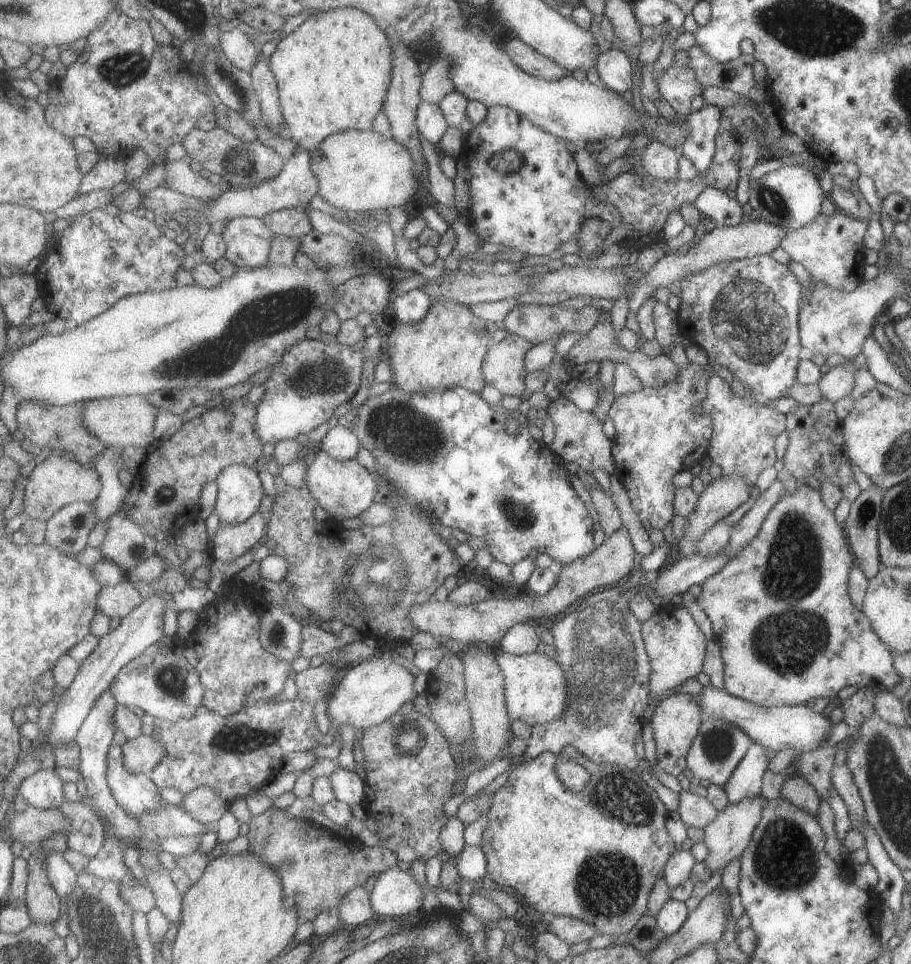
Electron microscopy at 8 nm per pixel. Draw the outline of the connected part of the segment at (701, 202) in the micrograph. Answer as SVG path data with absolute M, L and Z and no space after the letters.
M706 187L693 202L703 216L710 218L718 226L731 227L740 224L742 207L736 200L729 199L720 190Z

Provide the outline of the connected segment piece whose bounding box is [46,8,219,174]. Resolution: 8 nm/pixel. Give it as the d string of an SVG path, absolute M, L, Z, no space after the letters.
M117 8L109 16L108 20L106 21L106 24L103 27L100 27L99 29L97 29L95 32L93 32L86 39L86 41L87 41L87 46L86 46L85 50L80 54L80 56L76 60L76 62L67 68L68 69L67 74L64 76L64 78L61 80L55 80L55 82L53 82L53 84L51 84L51 89L49 90L49 93L48 93L48 97L50 98L50 104L46 107L46 120L58 132L63 133L64 136L67 136L68 138L71 138L71 139L77 138L77 136L83 136L83 137L89 138L93 142L93 144L95 144L97 152L102 157L110 158L112 155L119 155L119 156L125 157L125 156L127 156L128 153L131 153L131 152L137 150L137 148L141 148L146 153L147 160L148 160L148 165L147 165L146 172L145 172L145 174L146 174L147 169L150 171L151 168L153 168L153 164L155 164L155 162L157 162L157 160L162 160L162 159L164 160L165 158L167 158L167 152L169 152L169 148L171 148L171 146L173 146L173 144L177 144L177 143L182 144L185 141L185 138L193 130L202 130L203 132L207 132L207 131L213 131L215 128L218 127L219 120L217 119L217 116L216 116L216 106L214 104L214 101L216 100L215 97L205 95L203 92L200 92L197 89L196 80L191 72L190 64L187 64L187 63L183 62L183 60L181 60L181 56L179 56L178 49L175 49L171 44L168 46L163 46L161 44L157 44L157 40L155 40L155 36L153 36L153 30L151 30L151 24L149 24L149 22L147 20L143 20L143 19L133 20L133 18L129 18L129 16L127 16L127 14L123 14L123 12L120 12L119 9Z

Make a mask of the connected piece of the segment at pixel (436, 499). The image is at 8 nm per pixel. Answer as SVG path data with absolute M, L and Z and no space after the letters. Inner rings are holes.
M395 386L392 390L379 396L368 398L356 413L359 422L355 426L355 432L360 439L361 445L365 449L371 450L377 458L378 464L385 468L390 484L395 484L397 490L403 491L416 499L434 516L434 519L440 525L467 531L471 536L483 540L487 544L487 550L493 556L494 560L514 567L524 558L529 558L531 549L536 549L538 553L547 554L552 560L565 566L571 564L574 560L579 560L583 556L587 556L589 552L595 550L595 546L591 542L591 534L594 534L595 528L591 528L591 526L596 526L596 520L589 518L587 508L581 502L581 496L575 492L575 488L571 484L571 470L569 466L565 464L562 458L549 445L545 445L531 436L531 432L529 432L531 421L527 420L526 416L521 414L518 409L507 411L501 404L490 404L481 395L473 393L465 387L437 388L437 390L427 393L408 394L403 389L396 388ZM509 418L515 418L521 424L521 432L517 436L508 431Z

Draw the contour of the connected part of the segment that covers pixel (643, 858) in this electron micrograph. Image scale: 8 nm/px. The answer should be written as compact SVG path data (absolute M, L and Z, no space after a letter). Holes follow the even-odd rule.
M565 746L563 750L557 754L554 752L544 752L531 762L524 762L517 765L511 772L509 780L501 786L494 793L494 803L491 805L487 815L488 825L482 833L481 848L485 851L488 858L489 876L495 882L498 888L506 890L515 894L516 897L521 898L527 905L531 906L535 911L550 913L551 917L565 916L580 919L586 924L591 924L595 929L599 930L600 934L609 934L613 936L625 935L635 924L637 920L646 914L646 905L648 902L649 892L653 886L653 880L663 876L663 866L669 856L675 852L673 847L673 840L665 830L665 820L671 814L665 810L663 802L659 800L655 790L649 788L645 781L636 772L631 772L628 768L617 766L616 764L595 764L593 761L587 760L580 750L573 746ZM559 758L567 758L567 760L577 760L583 768L586 768L590 774L587 786L581 792L573 792L569 790L555 766Z

